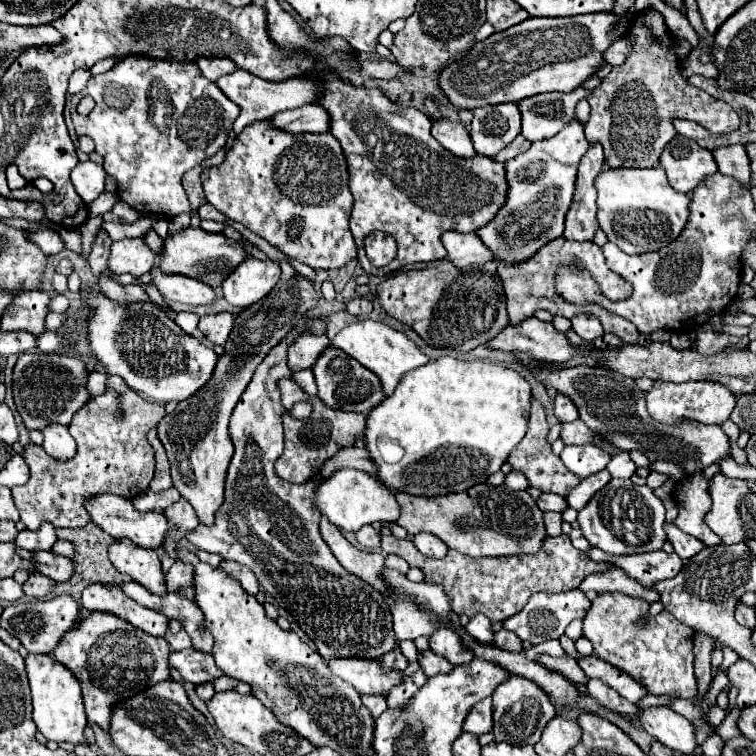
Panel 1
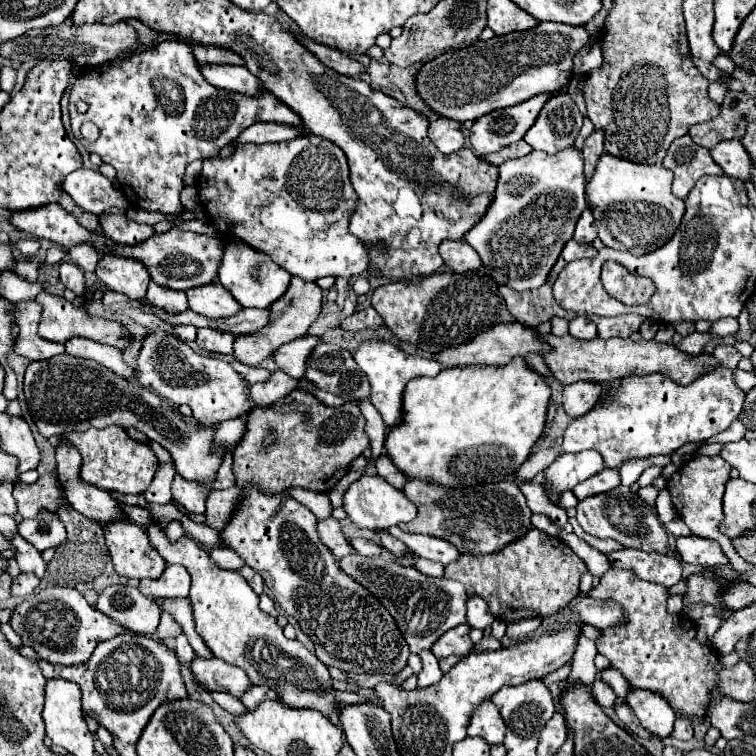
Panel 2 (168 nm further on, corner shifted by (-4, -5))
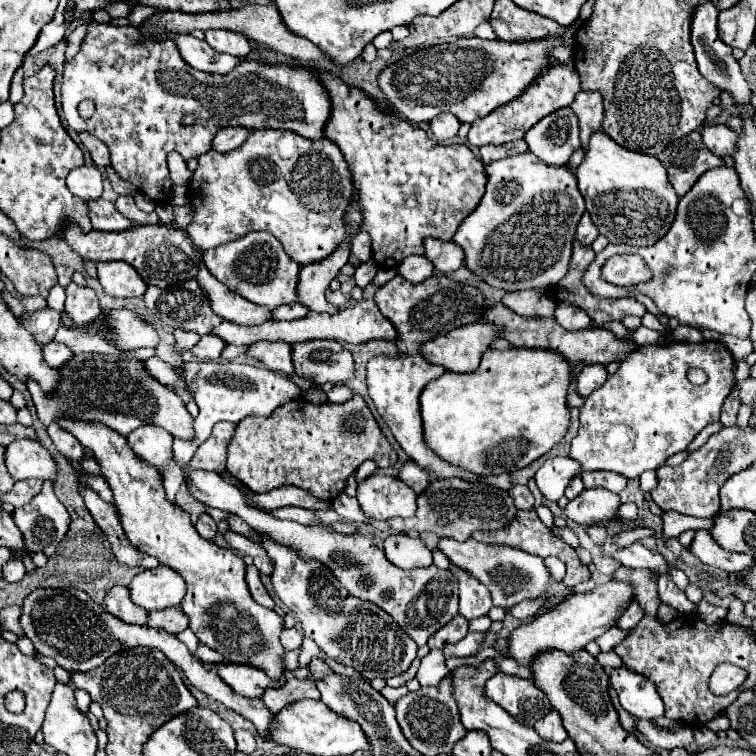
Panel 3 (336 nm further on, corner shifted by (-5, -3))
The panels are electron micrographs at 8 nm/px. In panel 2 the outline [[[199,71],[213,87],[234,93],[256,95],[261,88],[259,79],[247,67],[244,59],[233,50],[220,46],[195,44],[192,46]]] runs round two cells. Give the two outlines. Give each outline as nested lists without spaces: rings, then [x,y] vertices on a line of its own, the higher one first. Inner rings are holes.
[[[195,44],[192,52],[198,64],[244,65],[244,59],[238,53],[220,46]]]
[[[199,64],[199,71],[207,83],[226,91],[254,96],[261,88],[259,79],[244,65]]]

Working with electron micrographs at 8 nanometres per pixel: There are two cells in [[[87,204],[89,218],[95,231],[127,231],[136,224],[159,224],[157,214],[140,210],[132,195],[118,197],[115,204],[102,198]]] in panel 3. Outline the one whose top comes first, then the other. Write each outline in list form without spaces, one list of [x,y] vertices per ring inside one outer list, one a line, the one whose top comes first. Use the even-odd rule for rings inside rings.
[[[122,195],[115,202],[115,207],[124,217],[137,224],[159,224],[159,218],[155,212],[146,213],[136,206],[134,196]]]
[[[104,199],[87,202],[89,218],[95,231],[116,232],[127,231],[137,223],[124,217],[115,204]]]

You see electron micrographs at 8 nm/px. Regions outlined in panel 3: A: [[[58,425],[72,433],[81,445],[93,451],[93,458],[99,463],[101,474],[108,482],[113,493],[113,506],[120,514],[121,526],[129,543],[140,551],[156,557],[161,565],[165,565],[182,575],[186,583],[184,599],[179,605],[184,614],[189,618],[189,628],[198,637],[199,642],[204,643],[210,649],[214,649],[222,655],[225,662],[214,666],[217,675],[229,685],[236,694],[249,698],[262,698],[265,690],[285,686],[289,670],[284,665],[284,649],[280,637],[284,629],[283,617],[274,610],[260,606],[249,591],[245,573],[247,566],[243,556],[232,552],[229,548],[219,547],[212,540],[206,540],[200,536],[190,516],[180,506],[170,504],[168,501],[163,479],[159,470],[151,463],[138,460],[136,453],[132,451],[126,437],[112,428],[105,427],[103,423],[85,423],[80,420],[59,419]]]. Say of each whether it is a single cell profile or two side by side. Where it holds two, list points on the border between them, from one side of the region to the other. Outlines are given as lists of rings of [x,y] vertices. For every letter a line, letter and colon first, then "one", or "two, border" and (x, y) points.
A: two, border (225, 662), (256, 666), (275, 679), (282, 675), (285, 677)

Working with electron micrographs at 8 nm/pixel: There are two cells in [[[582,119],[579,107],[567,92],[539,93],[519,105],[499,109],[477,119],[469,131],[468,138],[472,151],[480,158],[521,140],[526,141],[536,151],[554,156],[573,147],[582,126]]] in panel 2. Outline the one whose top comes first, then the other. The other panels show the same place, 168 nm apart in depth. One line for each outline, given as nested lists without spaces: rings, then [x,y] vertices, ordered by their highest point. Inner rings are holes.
[[[567,92],[556,93],[544,105],[523,140],[532,149],[554,156],[573,147],[582,119],[579,107]]]
[[[539,93],[531,97],[531,99],[519,103],[519,105],[499,109],[477,119],[471,127],[468,137],[474,154],[482,158],[488,153],[501,151],[501,149],[508,147],[508,145],[523,140],[523,136],[535,124],[539,113],[542,112],[544,105],[546,105],[547,101],[550,101],[552,96],[554,96],[553,93]]]

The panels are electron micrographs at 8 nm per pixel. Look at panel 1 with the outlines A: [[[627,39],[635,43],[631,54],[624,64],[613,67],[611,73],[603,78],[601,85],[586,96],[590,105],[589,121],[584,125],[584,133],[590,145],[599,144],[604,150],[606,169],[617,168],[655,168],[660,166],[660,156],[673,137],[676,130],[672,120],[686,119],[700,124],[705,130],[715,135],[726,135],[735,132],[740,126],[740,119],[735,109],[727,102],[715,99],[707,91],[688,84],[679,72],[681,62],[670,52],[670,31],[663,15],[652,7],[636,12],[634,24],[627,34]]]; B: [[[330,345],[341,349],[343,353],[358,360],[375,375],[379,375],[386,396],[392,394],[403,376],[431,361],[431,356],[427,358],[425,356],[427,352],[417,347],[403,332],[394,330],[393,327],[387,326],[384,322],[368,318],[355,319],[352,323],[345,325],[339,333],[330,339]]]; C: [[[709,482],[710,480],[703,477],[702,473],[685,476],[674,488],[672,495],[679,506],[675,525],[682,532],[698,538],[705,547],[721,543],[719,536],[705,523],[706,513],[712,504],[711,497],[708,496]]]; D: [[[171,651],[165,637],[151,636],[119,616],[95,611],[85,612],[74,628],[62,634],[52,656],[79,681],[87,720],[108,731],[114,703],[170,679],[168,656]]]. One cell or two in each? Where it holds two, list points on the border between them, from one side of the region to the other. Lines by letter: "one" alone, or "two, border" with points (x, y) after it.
A: one
B: one
C: one
D: one

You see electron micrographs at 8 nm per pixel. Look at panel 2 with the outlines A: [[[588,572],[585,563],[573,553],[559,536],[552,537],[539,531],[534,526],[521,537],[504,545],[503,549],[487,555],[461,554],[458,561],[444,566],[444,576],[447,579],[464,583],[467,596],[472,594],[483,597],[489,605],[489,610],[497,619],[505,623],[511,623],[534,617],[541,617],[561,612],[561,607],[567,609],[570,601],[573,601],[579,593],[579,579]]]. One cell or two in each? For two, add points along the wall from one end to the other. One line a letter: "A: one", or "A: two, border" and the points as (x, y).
A: one

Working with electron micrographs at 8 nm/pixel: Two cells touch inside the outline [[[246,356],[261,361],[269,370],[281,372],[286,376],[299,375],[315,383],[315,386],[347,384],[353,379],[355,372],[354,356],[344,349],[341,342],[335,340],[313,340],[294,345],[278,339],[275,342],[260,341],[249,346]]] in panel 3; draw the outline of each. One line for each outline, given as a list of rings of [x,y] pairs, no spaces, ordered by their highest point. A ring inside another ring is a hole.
[[[260,341],[249,346],[246,356],[250,356],[265,364],[265,368],[275,372],[281,372],[286,376],[295,375],[292,361],[292,344],[284,341],[266,342]]]
[[[313,340],[292,345],[295,375],[315,383],[344,385],[353,379],[355,361],[352,353],[335,340]]]

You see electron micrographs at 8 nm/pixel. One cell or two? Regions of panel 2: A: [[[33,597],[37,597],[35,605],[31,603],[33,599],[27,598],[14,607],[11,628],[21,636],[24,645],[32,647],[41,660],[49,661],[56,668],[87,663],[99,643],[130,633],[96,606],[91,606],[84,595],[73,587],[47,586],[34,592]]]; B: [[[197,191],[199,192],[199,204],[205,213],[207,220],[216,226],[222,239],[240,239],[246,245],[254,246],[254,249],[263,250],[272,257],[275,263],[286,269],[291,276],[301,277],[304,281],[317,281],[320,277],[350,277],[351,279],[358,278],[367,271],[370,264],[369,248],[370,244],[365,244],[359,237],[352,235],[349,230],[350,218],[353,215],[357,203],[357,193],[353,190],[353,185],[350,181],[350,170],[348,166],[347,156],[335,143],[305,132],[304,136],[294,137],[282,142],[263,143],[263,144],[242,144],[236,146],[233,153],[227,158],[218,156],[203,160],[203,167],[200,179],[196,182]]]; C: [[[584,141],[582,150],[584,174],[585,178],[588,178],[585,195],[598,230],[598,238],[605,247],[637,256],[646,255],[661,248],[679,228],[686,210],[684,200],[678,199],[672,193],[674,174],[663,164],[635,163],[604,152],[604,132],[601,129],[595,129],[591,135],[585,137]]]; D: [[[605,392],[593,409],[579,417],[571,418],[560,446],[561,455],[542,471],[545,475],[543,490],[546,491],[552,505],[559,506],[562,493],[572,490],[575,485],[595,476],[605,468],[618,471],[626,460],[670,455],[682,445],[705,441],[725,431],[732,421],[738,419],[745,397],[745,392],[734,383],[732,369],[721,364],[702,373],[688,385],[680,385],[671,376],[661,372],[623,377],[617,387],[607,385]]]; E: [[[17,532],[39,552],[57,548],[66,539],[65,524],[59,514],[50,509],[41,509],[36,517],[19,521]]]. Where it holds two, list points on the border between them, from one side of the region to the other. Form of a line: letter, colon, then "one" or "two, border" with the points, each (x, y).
A: one
B: one
C: two, border (603, 151), (598, 157), (589, 178)
D: two, border (562, 452), (577, 452), (586, 449), (595, 450), (601, 457), (605, 467)
E: one

